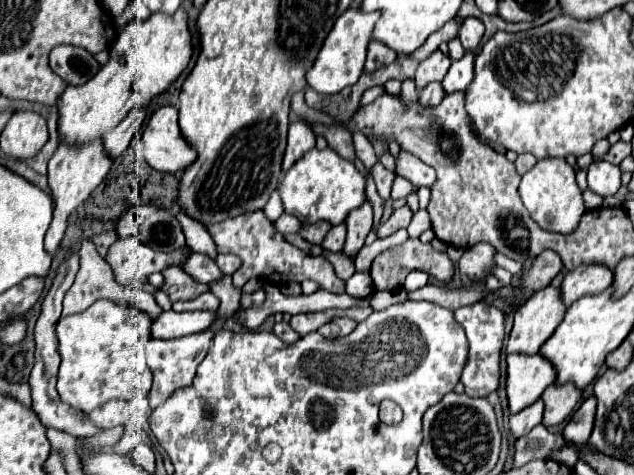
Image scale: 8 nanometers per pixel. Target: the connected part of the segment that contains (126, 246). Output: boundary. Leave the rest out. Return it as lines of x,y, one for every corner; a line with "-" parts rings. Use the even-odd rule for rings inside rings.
137,237
117,239
107,253
107,263
115,273
115,281
123,287
133,287
137,281
147,283
147,277
155,271
163,271
171,265
179,265
183,257
191,253
191,247
175,249
171,253
159,253
149,245
143,245

